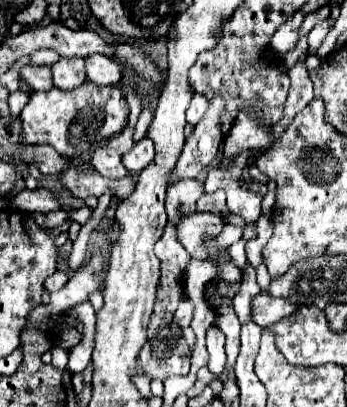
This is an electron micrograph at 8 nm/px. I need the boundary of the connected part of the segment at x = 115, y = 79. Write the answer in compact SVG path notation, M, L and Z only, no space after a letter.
M89 55L85 59L87 79L97 85L115 85L121 81L121 65L117 59L107 55Z

